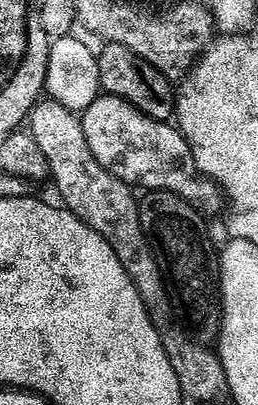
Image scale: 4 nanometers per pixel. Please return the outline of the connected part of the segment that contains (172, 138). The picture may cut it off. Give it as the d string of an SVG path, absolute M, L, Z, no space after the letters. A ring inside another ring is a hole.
M106 94L97 96L82 112L81 128L92 155L117 179L130 185L163 186L164 190L175 192L196 207L215 202L217 195L219 199L217 185L197 174L190 146L170 122L149 118L125 99Z

